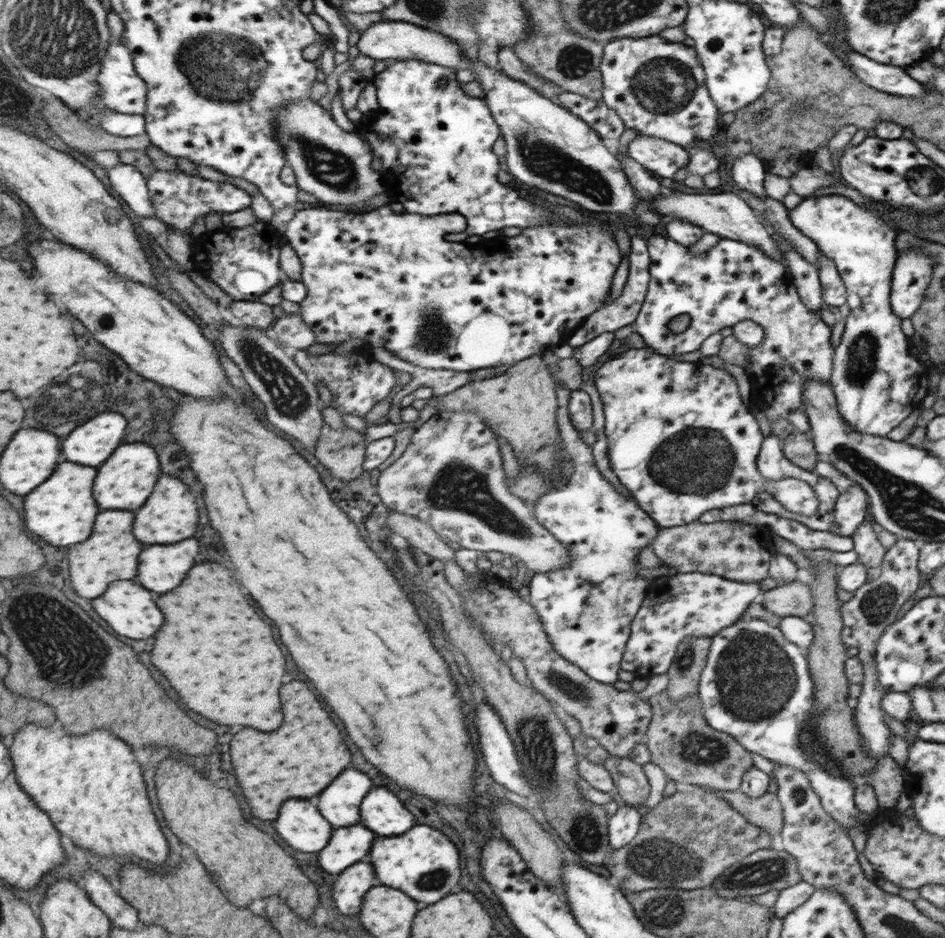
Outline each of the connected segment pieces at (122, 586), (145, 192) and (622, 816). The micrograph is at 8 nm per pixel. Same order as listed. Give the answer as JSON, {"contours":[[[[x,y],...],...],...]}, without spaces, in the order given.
{"contours":[[[[120,580],[120,582],[112,584],[112,588],[102,598],[94,600],[94,606],[96,606],[98,614],[102,618],[106,618],[120,634],[136,638],[136,640],[148,640],[148,638],[156,636],[162,630],[162,626],[166,624],[166,614],[156,602],[158,596],[162,596],[162,594],[152,592],[134,580]]],[[[122,163],[107,171],[111,186],[139,216],[157,218],[156,205],[154,205],[154,199],[150,193],[150,178],[131,164]]],[[[626,805],[618,808],[618,810],[610,816],[608,822],[608,837],[610,837],[610,844],[612,850],[620,849],[620,847],[627,846],[632,838],[639,834],[642,816],[636,810],[634,805]]]]}

